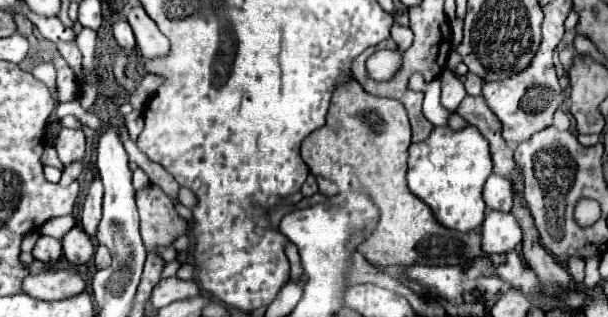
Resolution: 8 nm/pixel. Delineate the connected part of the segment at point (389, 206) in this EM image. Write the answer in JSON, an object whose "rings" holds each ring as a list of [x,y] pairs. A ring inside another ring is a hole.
{"rings":[[[351,81],[335,89],[325,127],[313,131],[303,141],[303,161],[317,177],[319,191],[327,197],[345,191],[347,187],[365,185],[373,201],[381,209],[381,219],[373,235],[359,245],[359,253],[377,267],[421,263],[421,265],[463,265],[469,267],[473,259],[489,259],[493,265],[505,263],[505,255],[487,255],[481,249],[481,229],[465,235],[445,229],[433,217],[427,203],[417,199],[407,187],[407,147],[411,145],[411,127],[407,113],[397,99],[375,97]],[[449,233],[449,239],[437,243],[421,243],[421,239]]]}

